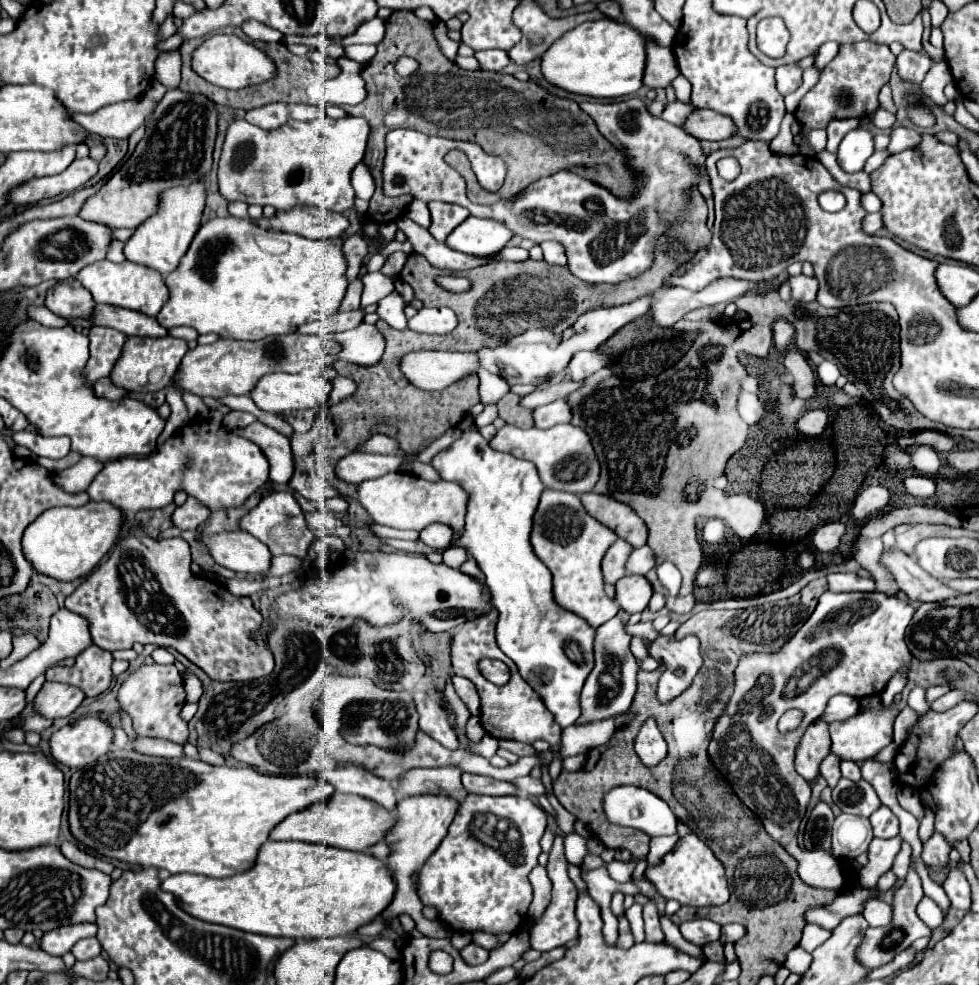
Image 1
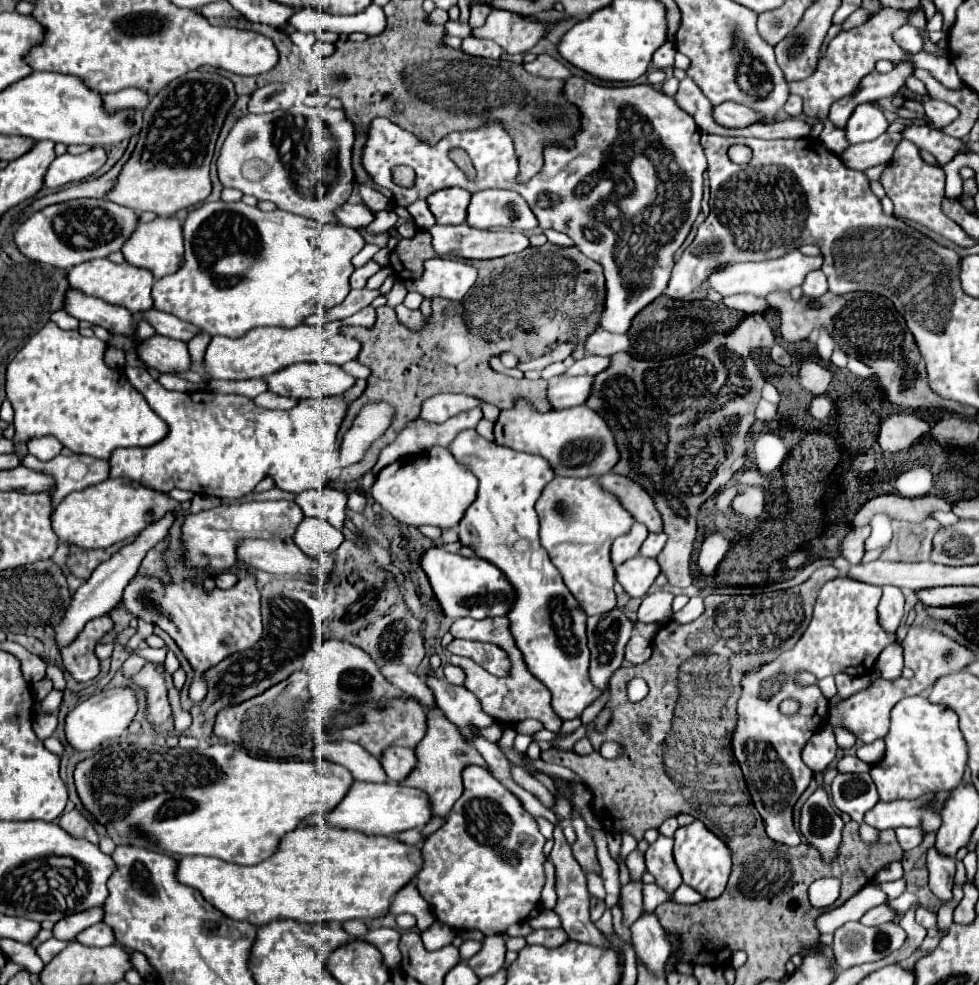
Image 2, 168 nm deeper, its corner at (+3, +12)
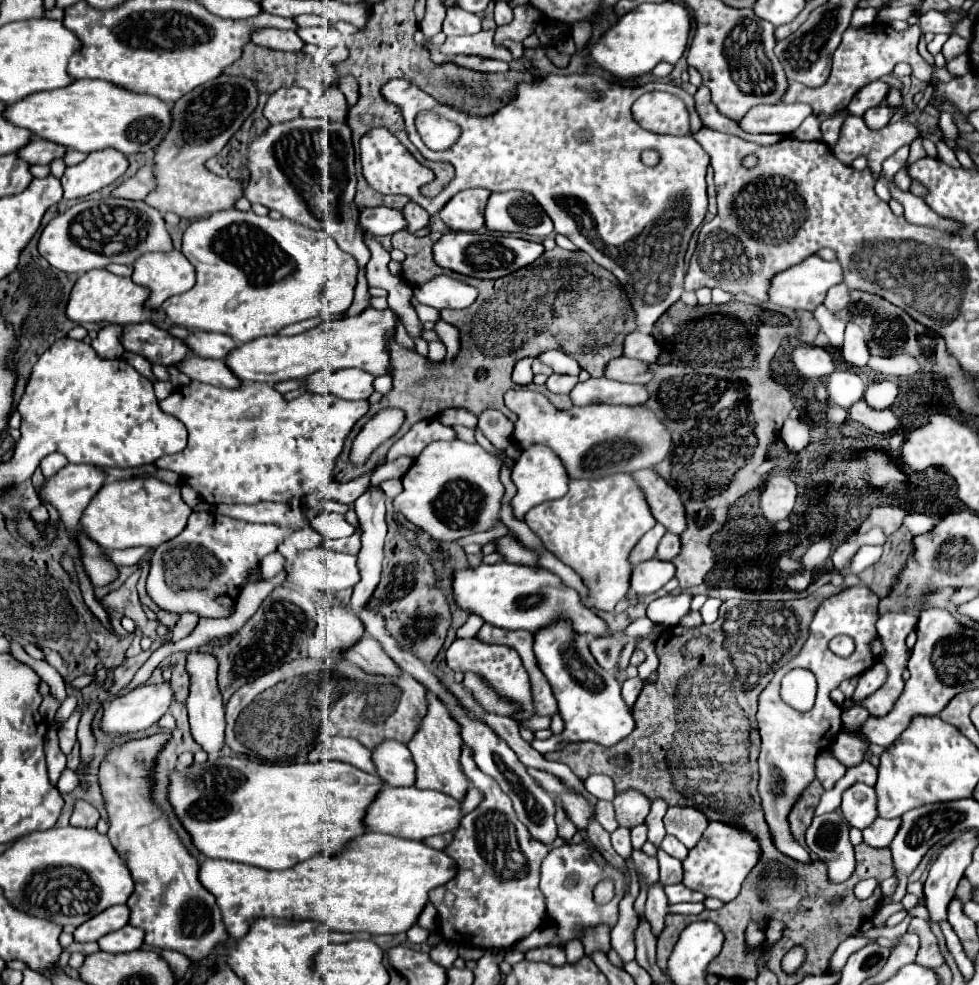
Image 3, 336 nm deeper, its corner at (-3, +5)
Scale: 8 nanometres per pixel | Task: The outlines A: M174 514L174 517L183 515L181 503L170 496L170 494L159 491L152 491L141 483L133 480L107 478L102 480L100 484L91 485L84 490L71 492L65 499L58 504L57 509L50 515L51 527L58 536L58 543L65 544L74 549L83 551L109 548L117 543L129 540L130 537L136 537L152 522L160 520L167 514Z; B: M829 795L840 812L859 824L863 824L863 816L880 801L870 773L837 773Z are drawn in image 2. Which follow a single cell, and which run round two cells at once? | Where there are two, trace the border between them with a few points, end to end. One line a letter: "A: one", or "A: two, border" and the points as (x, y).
A: one
B: one

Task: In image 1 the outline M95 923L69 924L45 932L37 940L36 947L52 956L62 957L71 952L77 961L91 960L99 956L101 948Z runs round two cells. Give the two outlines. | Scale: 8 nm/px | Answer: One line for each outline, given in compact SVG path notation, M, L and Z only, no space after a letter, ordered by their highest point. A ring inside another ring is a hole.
M95 923L69 924L45 932L37 940L36 947L52 956L62 957L70 952L78 940L96 937L98 931Z
M93 937L78 940L70 952L73 954L74 958L76 958L77 961L81 961L91 960L91 958L99 956L102 949L103 948L101 948L99 940Z

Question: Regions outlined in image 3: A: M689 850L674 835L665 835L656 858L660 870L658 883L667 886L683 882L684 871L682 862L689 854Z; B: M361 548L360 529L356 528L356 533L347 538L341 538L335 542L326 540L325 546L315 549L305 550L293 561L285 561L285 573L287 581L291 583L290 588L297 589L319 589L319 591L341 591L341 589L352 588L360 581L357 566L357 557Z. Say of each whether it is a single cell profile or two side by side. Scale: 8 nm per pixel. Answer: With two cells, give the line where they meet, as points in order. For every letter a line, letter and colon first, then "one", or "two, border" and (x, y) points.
A: two, border (659, 848), (663, 848), (681, 862)
B: two, border (323, 546), (332, 546), (337, 551), (355, 554)

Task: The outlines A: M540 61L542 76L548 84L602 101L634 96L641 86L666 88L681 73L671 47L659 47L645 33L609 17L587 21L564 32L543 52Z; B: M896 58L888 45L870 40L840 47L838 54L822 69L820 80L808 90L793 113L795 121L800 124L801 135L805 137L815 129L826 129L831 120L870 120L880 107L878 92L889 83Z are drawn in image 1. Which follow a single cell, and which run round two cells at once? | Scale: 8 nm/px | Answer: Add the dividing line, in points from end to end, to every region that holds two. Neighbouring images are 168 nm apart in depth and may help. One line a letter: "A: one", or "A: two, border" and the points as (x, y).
A: two, border (639, 32), (646, 51), (646, 60), (642, 73), (643, 85)
B: one

